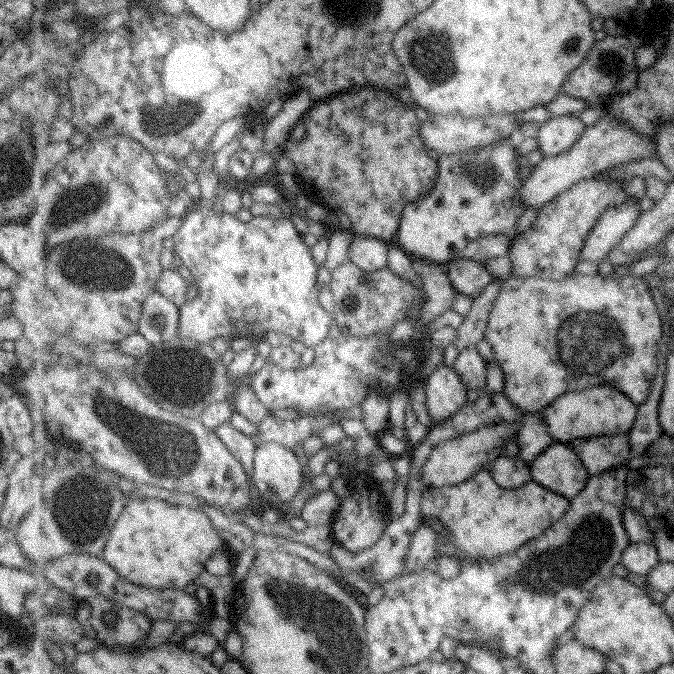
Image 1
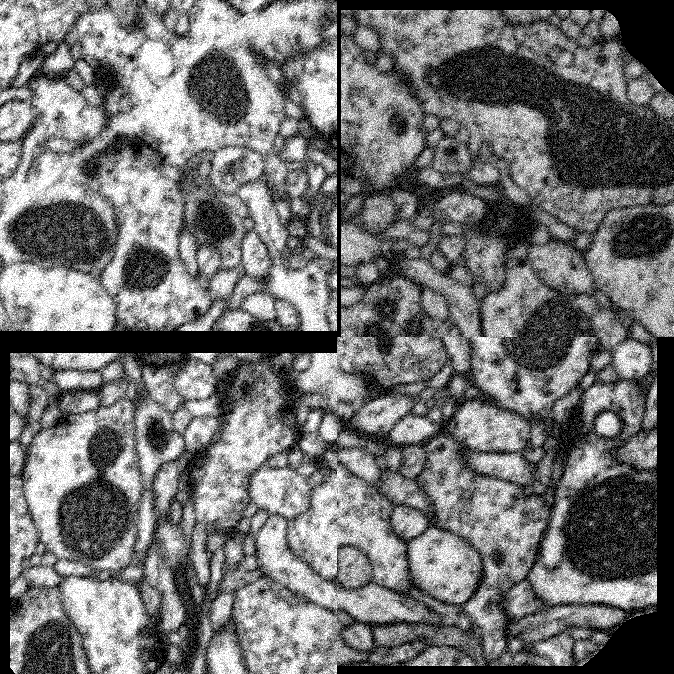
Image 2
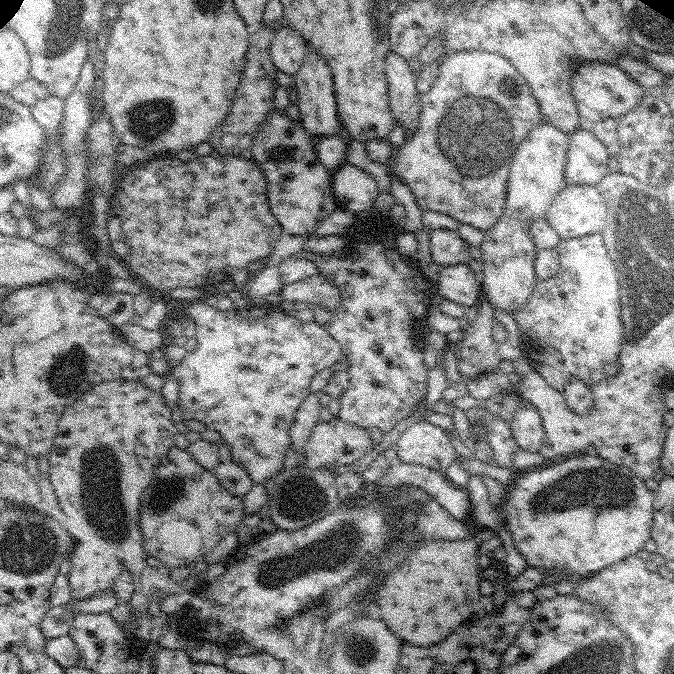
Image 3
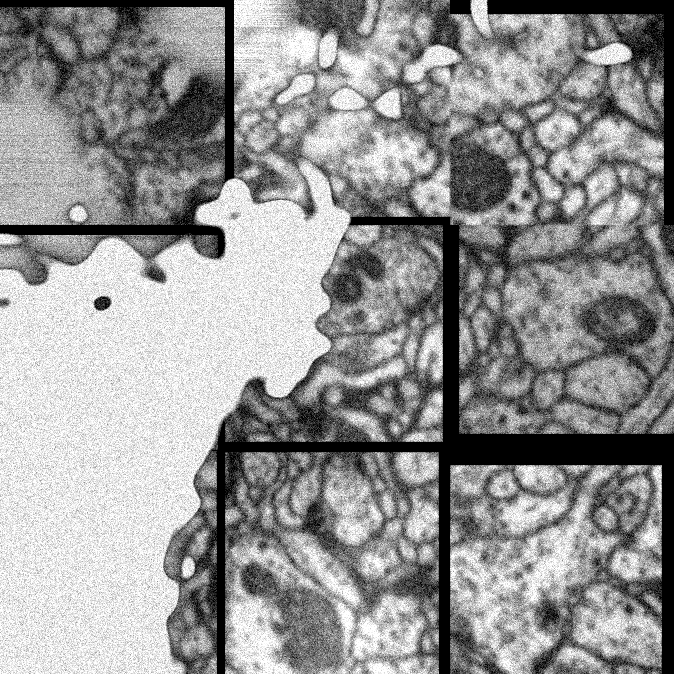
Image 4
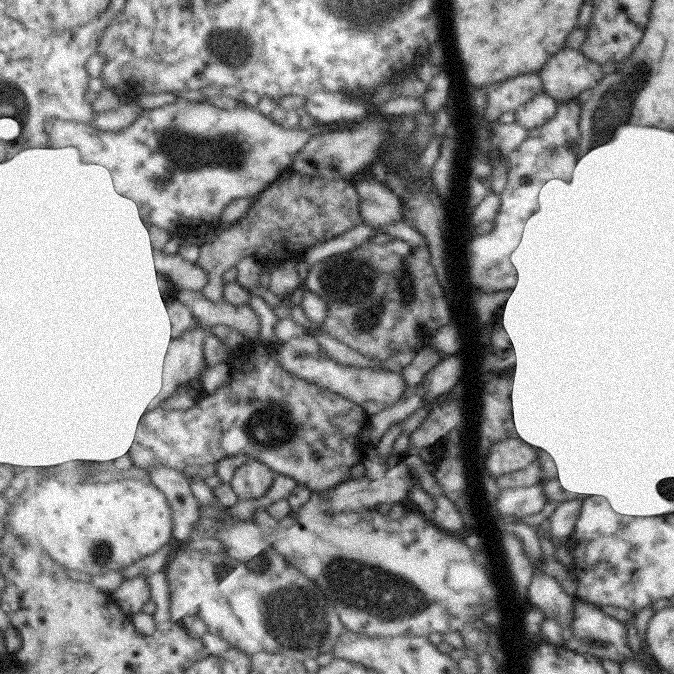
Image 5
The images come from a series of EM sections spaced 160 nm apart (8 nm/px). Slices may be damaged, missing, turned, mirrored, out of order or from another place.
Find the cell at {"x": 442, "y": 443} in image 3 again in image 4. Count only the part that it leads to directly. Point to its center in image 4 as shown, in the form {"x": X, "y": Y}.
{"x": 262, "y": 464}

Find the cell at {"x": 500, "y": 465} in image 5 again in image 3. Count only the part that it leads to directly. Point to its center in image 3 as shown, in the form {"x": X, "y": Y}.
{"x": 580, "y": 209}

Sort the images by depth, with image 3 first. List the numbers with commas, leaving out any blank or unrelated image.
3, 1, 4, 2, 5

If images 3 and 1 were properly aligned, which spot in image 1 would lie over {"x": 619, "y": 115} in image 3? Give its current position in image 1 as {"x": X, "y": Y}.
{"x": 673, "y": 462}

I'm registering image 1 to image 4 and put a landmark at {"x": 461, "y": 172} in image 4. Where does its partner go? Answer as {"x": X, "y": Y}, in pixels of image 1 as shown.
{"x": 468, "y": 167}

